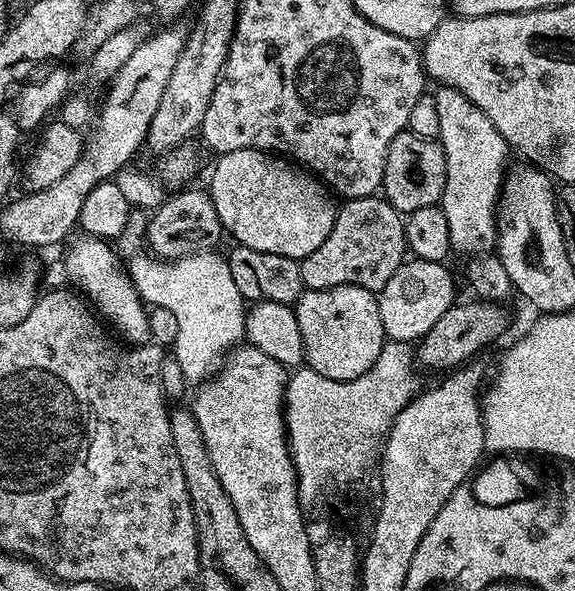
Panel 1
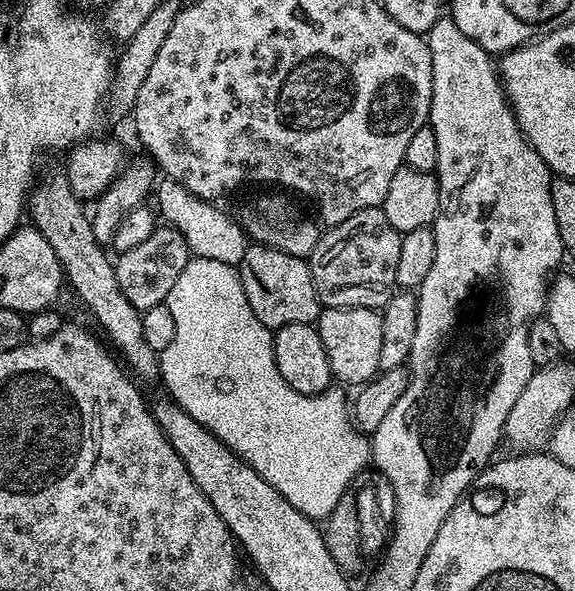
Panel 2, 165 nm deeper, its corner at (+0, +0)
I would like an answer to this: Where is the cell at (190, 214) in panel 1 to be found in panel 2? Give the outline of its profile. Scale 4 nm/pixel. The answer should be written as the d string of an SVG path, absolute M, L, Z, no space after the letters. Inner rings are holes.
M158 226L145 242L133 249L119 253L115 259L115 277L119 289L131 304L141 312L167 301L171 287L178 282L192 253L177 229L171 226Z

